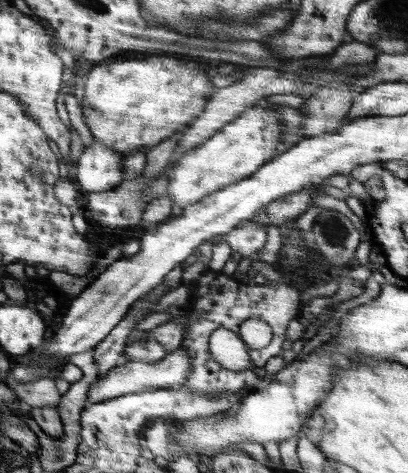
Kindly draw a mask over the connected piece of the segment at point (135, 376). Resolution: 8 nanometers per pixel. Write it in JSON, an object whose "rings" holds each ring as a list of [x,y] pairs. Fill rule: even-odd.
{"rings":[[[182,346],[174,349],[171,353],[167,353],[162,360],[154,363],[121,362],[89,384],[88,397],[86,397],[87,406],[118,398],[122,395],[146,391],[146,388],[166,389],[177,387],[190,376],[190,372],[192,372],[192,357],[186,351],[186,347]]]}

